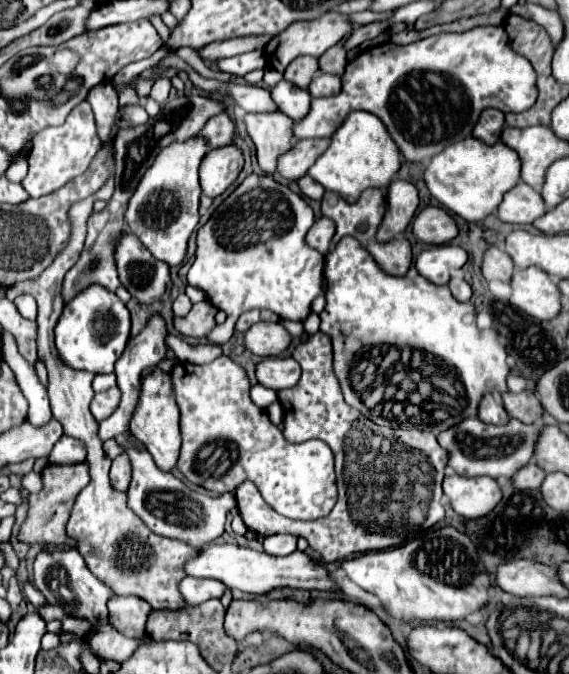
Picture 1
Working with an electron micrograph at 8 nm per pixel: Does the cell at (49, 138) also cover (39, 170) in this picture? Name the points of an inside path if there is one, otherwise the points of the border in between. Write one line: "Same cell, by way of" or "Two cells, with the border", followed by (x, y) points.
Same cell, by way of (44, 170)

